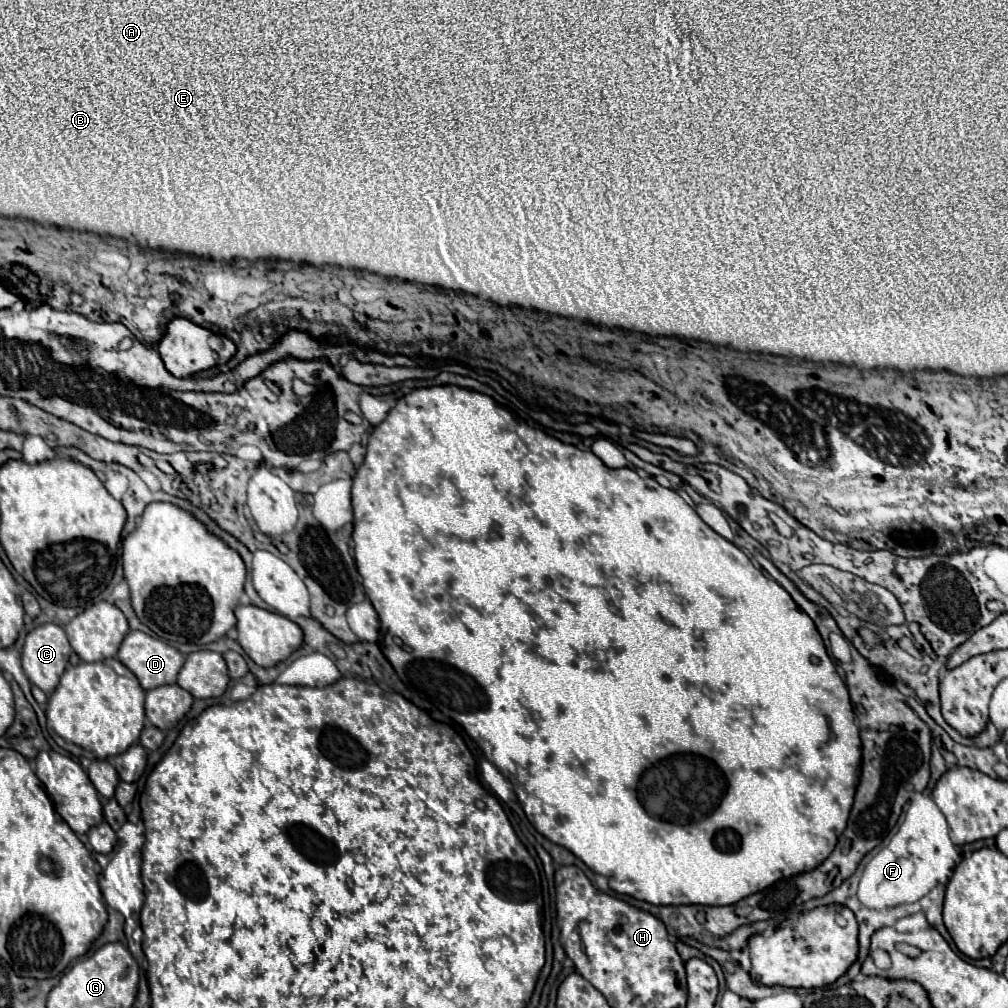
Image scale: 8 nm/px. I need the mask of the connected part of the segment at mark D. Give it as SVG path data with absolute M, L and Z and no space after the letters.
M130 631L126 635L116 659L138 677L144 691L174 685L184 665L184 655L174 647L140 631Z

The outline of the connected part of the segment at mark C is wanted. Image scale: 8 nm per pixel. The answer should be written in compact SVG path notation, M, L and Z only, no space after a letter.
M44 623L26 635L22 669L32 685L40 687L46 695L52 695L68 665L70 653L72 647L64 629L54 623Z

